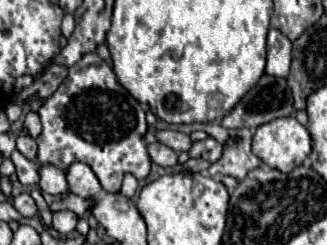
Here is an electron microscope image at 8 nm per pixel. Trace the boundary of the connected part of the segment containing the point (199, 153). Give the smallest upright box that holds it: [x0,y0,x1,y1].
[187,138,221,162]

